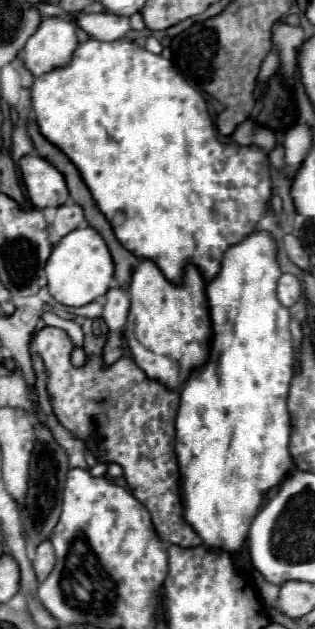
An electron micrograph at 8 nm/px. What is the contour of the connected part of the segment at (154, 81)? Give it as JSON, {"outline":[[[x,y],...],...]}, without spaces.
{"outline":[[[94,38],[80,42],[72,54],[72,60],[66,66],[60,66],[48,74],[34,78],[30,96],[32,96],[32,110],[34,110],[36,122],[40,126],[40,132],[44,134],[46,140],[50,140],[54,146],[58,146],[80,170],[84,184],[92,192],[100,212],[106,216],[106,220],[110,220],[114,234],[118,236],[122,246],[128,248],[130,252],[134,252],[138,258],[148,258],[148,260],[160,262],[158,268],[164,272],[164,276],[170,282],[180,282],[184,264],[188,264],[188,262],[198,266],[198,270],[206,282],[214,280],[214,276],[220,272],[224,252],[230,246],[242,242],[248,234],[252,234],[256,222],[266,214],[266,204],[272,194],[270,172],[268,172],[268,164],[270,164],[268,154],[264,154],[256,146],[238,146],[238,144],[224,146],[222,142],[218,142],[218,138],[214,134],[214,122],[206,110],[206,100],[202,98],[202,94],[186,82],[186,78],[174,68],[174,64],[170,60],[148,52],[146,48],[140,48],[136,42],[130,42],[130,40],[100,42]]]}

